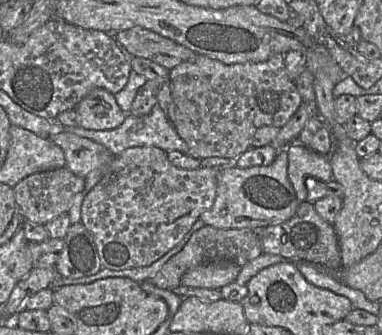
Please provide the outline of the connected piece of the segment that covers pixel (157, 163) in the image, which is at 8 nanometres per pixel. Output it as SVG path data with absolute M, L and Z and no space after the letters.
M132 147L113 156L105 169L105 176L89 191L85 193L81 206L81 222L91 232L102 268L124 270L136 267L149 266L167 254L176 244L182 241L191 230L193 224L199 220L202 213L212 208L218 186L218 173L224 166L200 167L194 170L185 170L174 166L167 157L167 152L158 147Z

